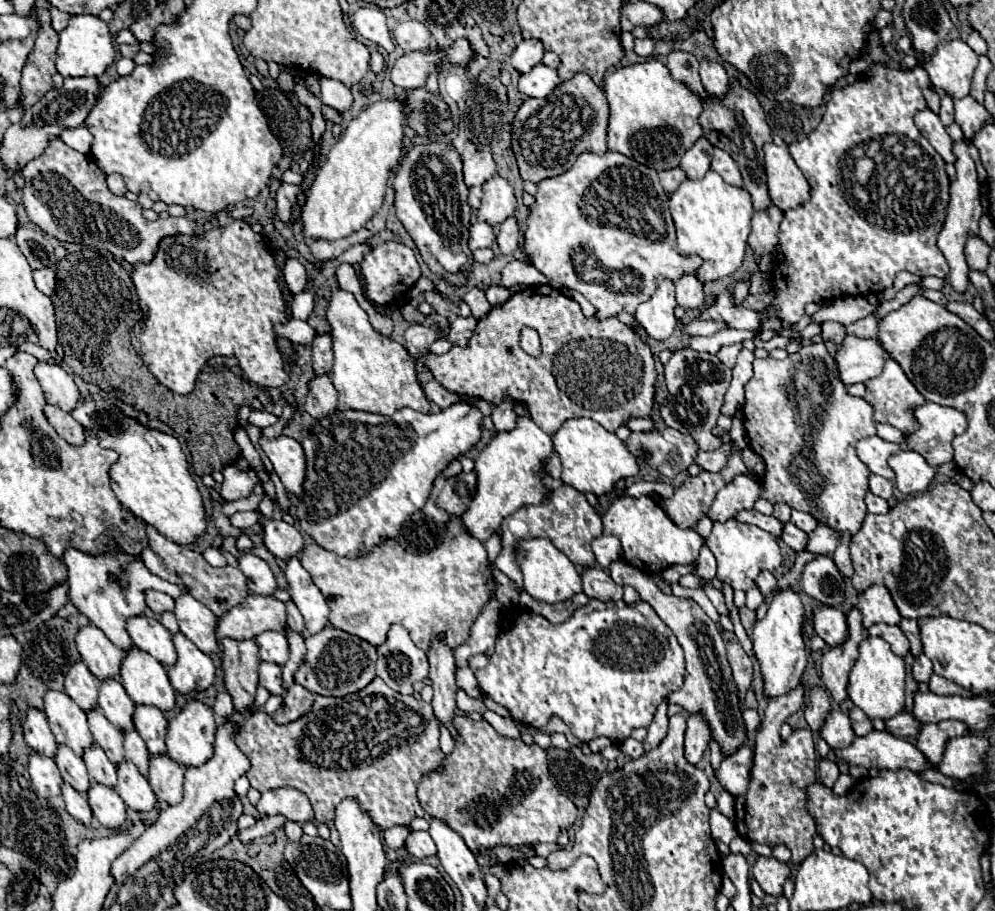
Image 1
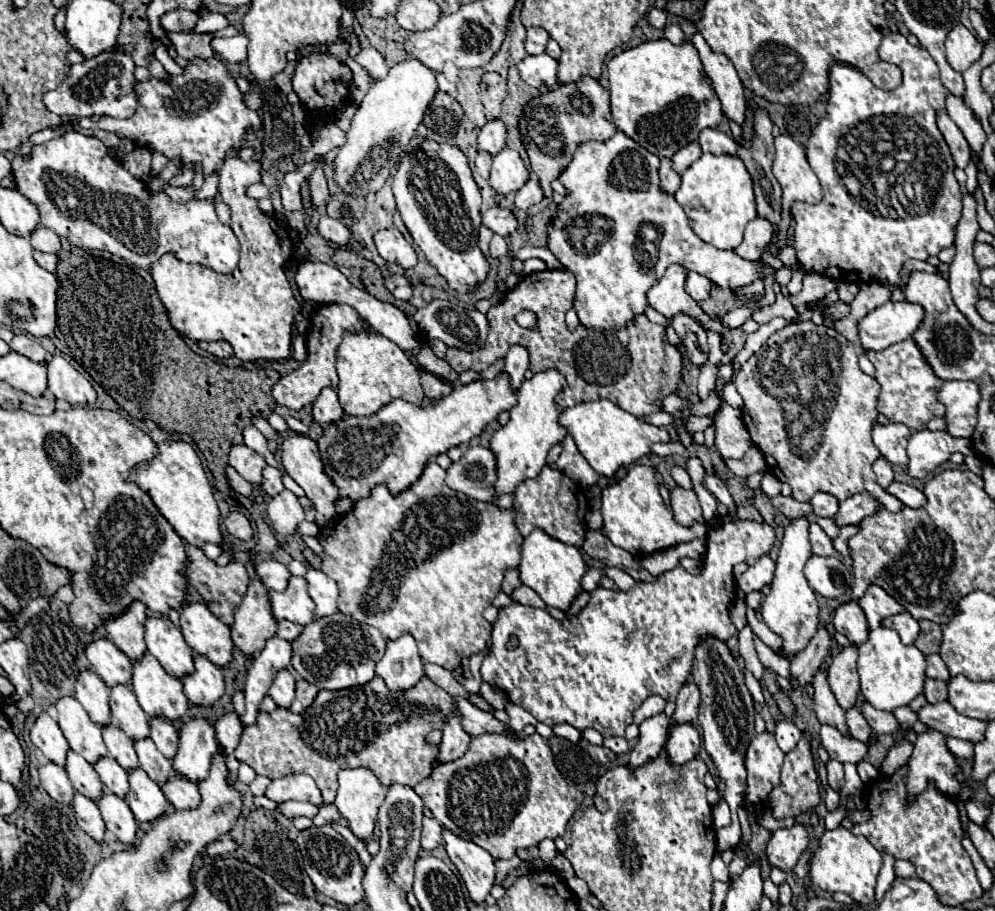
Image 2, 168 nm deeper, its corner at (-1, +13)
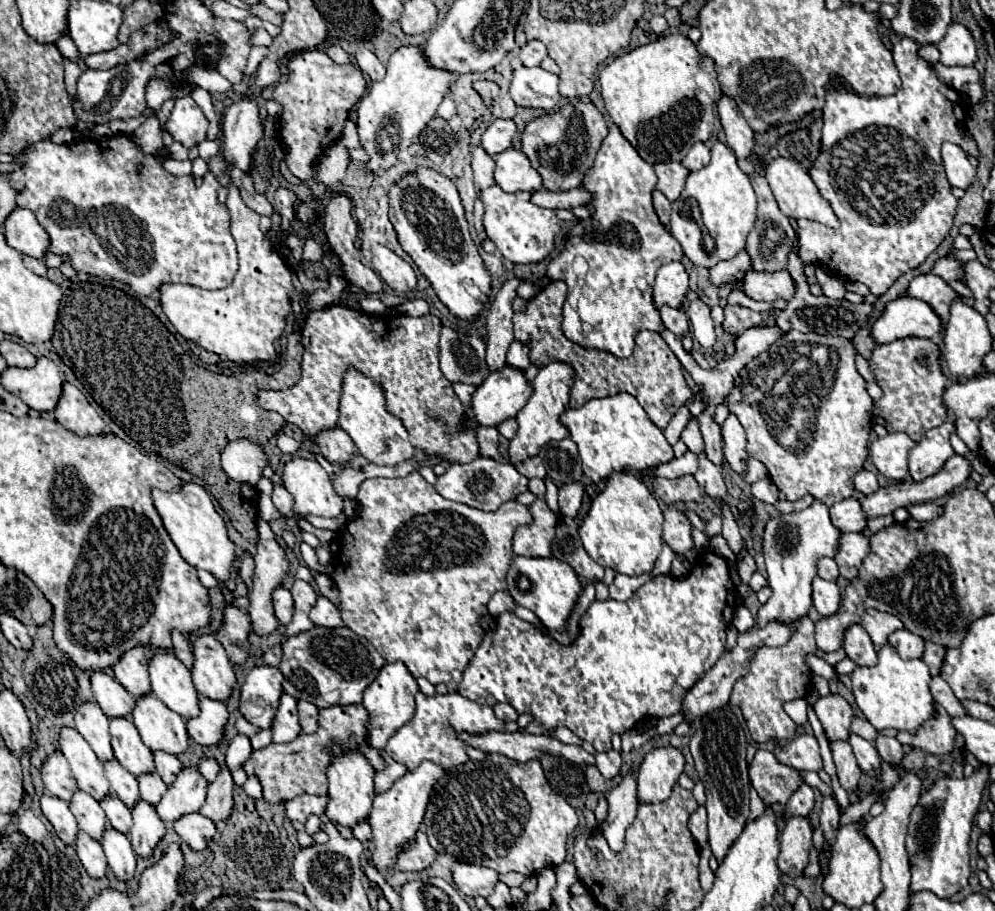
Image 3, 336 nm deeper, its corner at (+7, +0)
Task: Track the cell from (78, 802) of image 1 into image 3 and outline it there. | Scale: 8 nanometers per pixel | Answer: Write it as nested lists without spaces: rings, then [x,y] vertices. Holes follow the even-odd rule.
[[[79,832],[75,848],[77,848],[77,856],[79,856],[83,868],[87,870],[87,874],[95,880],[103,878],[107,872],[107,860],[105,860],[101,844],[93,842],[93,838],[89,838],[89,834]]]

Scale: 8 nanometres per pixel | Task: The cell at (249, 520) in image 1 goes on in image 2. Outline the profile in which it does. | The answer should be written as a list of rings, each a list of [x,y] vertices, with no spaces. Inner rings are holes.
[[[239,507],[233,509],[233,511],[225,517],[225,529],[227,529],[229,533],[233,533],[237,539],[243,539],[243,541],[247,541],[247,539],[253,537],[251,523],[249,523],[245,511],[239,509]]]

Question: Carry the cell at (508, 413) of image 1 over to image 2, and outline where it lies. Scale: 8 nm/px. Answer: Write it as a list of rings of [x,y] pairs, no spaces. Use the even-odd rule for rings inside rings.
[[[513,345],[509,349],[509,353],[505,355],[505,365],[503,365],[503,373],[509,375],[511,381],[511,389],[519,389],[523,383],[523,375],[529,369],[529,353],[525,347],[521,345]]]

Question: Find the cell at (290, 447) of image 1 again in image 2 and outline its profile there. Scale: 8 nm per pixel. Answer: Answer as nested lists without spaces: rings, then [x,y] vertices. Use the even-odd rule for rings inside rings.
[[[289,433],[283,437],[281,443],[281,459],[283,459],[283,469],[285,473],[305,491],[305,495],[313,501],[315,509],[317,509],[317,525],[329,527],[333,525],[333,521],[337,521],[337,513],[333,507],[333,501],[337,499],[337,489],[333,489],[333,483],[329,481],[329,477],[325,477],[323,469],[321,469],[321,457],[319,457],[319,449],[317,443],[313,439],[309,439],[307,435],[299,435],[299,433]]]

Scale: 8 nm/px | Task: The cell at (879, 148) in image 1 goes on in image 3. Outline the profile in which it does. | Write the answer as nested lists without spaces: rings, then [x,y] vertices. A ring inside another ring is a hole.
[[[901,38],[893,46],[893,60],[903,78],[903,86],[893,96],[861,98],[851,90],[843,90],[839,84],[835,84],[827,94],[827,104],[823,108],[825,126],[821,154],[817,156],[817,162],[813,162],[809,174],[817,188],[821,188],[823,198],[833,206],[841,226],[827,228],[811,220],[797,220],[799,258],[805,264],[823,264],[835,276],[863,282],[875,296],[885,294],[901,274],[923,264],[953,226],[957,198],[951,194],[951,184],[943,172],[941,144],[973,142],[971,148],[977,150],[979,158],[977,142],[963,132],[963,120],[969,108],[965,110],[961,94],[943,84],[931,64],[919,56],[921,48],[923,44],[911,38]]]

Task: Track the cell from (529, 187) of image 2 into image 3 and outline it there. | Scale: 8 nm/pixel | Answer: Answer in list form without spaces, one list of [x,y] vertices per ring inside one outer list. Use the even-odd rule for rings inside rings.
[[[573,188],[567,192],[547,192],[547,190],[539,190],[533,192],[533,202],[537,202],[537,206],[545,206],[545,208],[577,208],[577,206],[585,206],[593,200],[593,194],[585,188]]]

